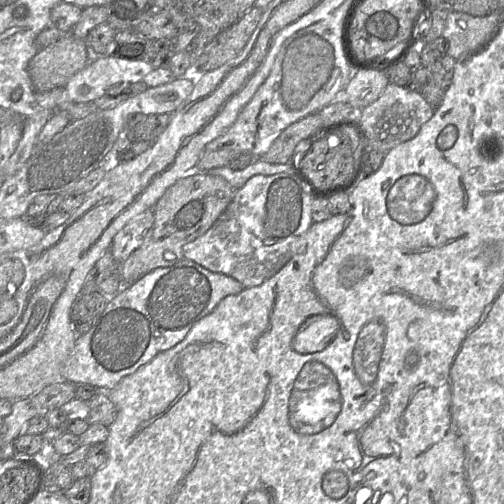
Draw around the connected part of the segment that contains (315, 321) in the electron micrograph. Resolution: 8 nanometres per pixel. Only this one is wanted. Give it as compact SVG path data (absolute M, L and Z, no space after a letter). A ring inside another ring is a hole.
M311 315L301 324L292 341L293 348L303 354L318 352L334 338L337 328L336 317Z

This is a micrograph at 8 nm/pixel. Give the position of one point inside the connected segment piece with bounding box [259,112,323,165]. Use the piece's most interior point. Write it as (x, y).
(283, 147)

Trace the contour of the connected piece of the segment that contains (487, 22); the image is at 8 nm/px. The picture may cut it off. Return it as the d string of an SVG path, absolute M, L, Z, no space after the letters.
M449 11L442 37L447 43L446 55L465 60L483 49L498 33L499 11L483 17Z

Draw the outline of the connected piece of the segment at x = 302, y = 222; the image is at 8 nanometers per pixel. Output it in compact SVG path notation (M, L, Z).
M279 173L270 176L253 176L242 188L236 191L232 202L228 205L226 210L222 213L222 215L215 222L215 224L204 235L184 245L184 258L192 260L212 272L230 276L235 280L239 281L244 286L244 288L259 286L264 281L273 276L276 272L278 272L295 254L298 253L299 239L301 235L306 235L307 230L313 223L311 218L311 204L312 198L303 191L301 183L292 173Z

